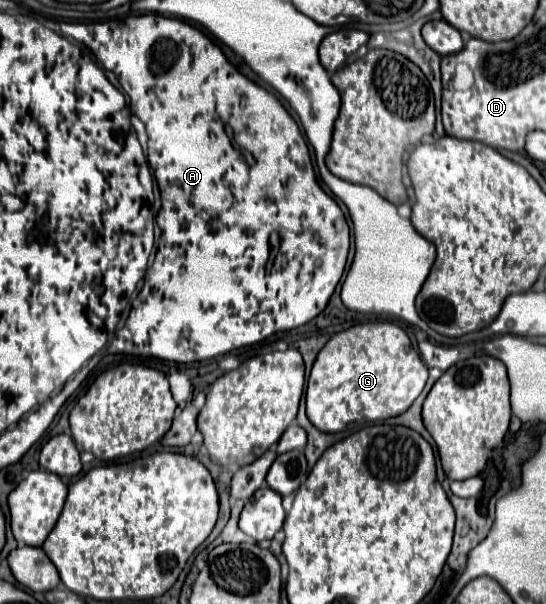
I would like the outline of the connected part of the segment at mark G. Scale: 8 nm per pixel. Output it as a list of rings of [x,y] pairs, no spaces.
[[[363,323],[333,335],[319,351],[307,381],[307,417],[323,433],[343,431],[351,423],[373,423],[397,417],[411,407],[427,381],[427,367],[413,349],[407,333],[395,323]]]

